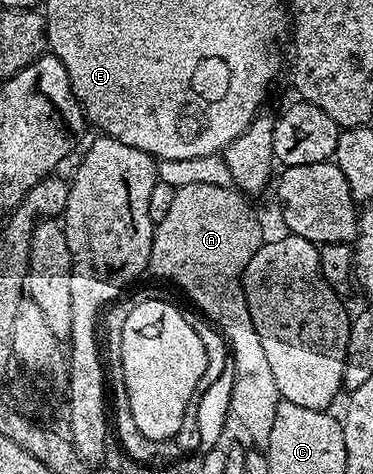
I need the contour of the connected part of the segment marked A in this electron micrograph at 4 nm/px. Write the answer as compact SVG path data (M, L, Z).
M194 183L176 189L173 205L166 214L166 219L155 222L152 235L152 250L148 260L148 269L160 277L169 277L180 289L188 292L188 297L201 309L203 316L212 323L227 341L230 350L230 362L234 369L233 391L230 396L231 416L244 424L253 446L267 446L270 439L270 427L274 427L274 415L282 400L278 386L274 384L274 374L266 360L266 350L254 323L250 319L250 307L244 294L244 268L259 251L266 240L264 229L252 210L252 205L239 190L216 184Z

